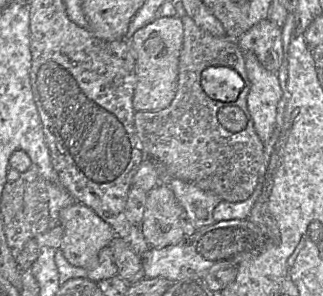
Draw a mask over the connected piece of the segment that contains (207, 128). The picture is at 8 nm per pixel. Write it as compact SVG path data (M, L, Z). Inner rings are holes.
M189 16L181 18L183 24L183 43L179 55L178 77L175 96L166 108L158 111L135 111L134 124L138 141L145 158L163 166L163 179L180 179L195 183L211 178L211 191L221 200L241 202L248 199L256 188L258 173L263 160L264 143L258 137L247 107L250 82L247 77L243 51L237 39L214 36L199 28ZM211 66L227 67L242 77L245 86L233 102L222 102L210 98L202 89L200 80L204 69Z

